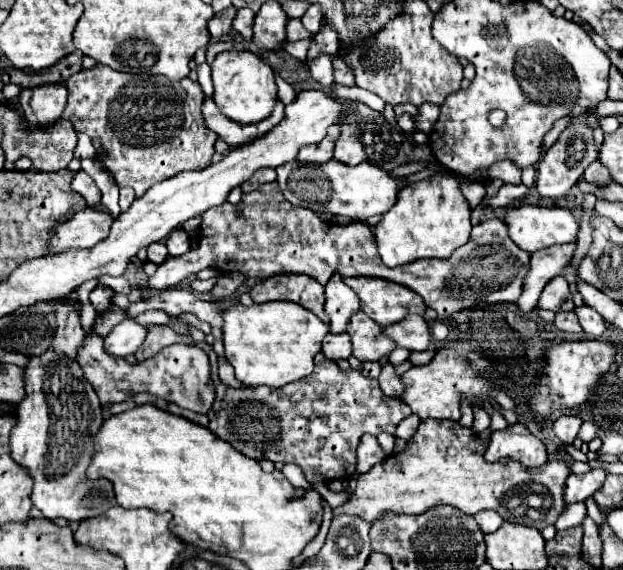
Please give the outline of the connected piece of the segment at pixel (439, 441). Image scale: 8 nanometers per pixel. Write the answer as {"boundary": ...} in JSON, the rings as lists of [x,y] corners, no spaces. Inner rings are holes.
{"boundary":[[[422,420],[400,454],[388,456],[384,462],[372,466],[372,470],[360,474],[352,498],[336,508],[334,516],[346,512],[374,522],[388,510],[422,514],[432,506],[450,504],[466,514],[496,510],[506,522],[542,530],[554,524],[566,510],[564,482],[570,470],[562,460],[528,470],[528,466],[520,466],[520,462],[512,462],[510,458],[488,464],[482,456],[484,444],[473,430],[462,428],[456,420]]]}

